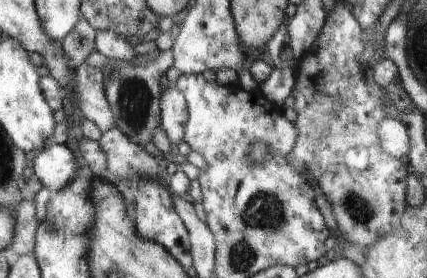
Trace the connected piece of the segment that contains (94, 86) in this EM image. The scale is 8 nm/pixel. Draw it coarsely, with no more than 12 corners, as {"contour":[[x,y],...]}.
{"contour":[[84,62],[74,75],[74,101],[100,129],[114,129],[105,70]]}

